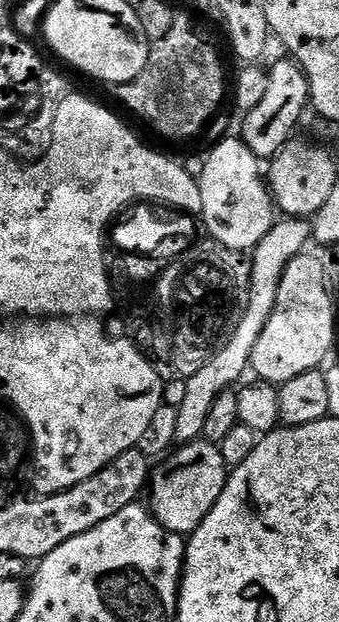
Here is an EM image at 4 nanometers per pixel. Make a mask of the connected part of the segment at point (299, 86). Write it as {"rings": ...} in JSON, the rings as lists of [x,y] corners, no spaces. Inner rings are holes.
{"rings":[[[289,57],[275,62],[267,71],[267,91],[253,110],[246,112],[239,131],[240,138],[253,151],[255,157],[267,161],[274,157],[292,140],[298,125],[310,102],[308,79],[303,69]]]}

